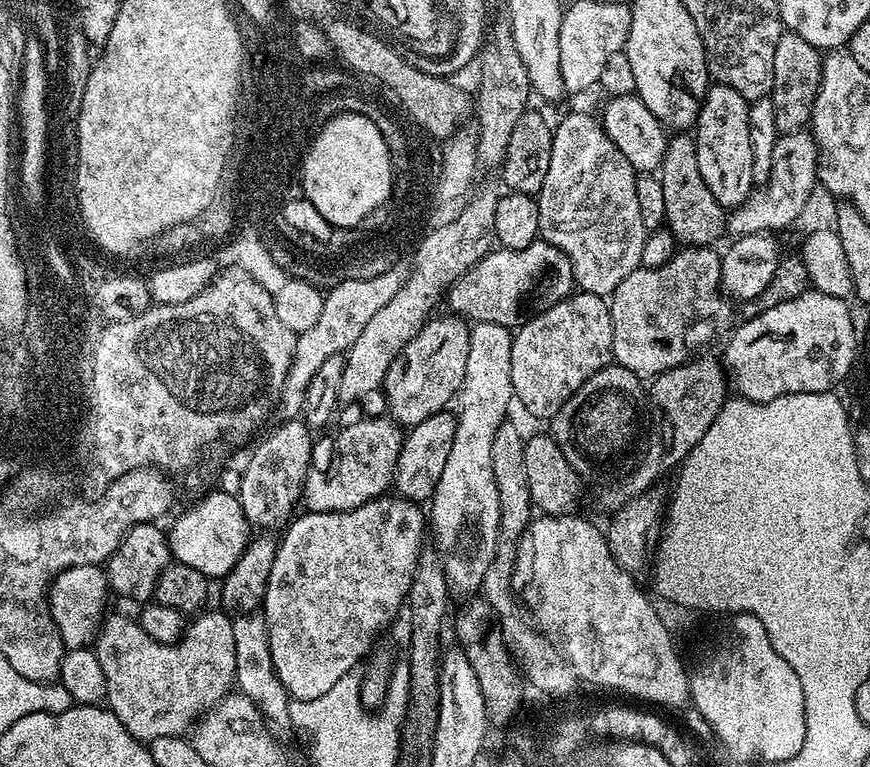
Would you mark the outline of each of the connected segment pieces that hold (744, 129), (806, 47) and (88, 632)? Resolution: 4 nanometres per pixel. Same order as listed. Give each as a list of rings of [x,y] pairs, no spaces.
[[[713,83],[700,103],[700,113],[694,125],[694,139],[698,150],[698,170],[702,170],[702,182],[714,194],[725,210],[733,210],[746,202],[754,191],[758,165],[754,158],[754,146],[750,142],[749,101],[725,84]]]
[[[781,31],[778,46],[774,50],[774,86],[770,97],[777,133],[797,132],[811,121],[814,102],[822,82],[823,65],[821,49],[810,46],[810,42],[798,34]]]
[[[83,564],[82,566],[67,568],[53,578],[48,590],[48,609],[58,626],[58,634],[62,638],[65,649],[87,648],[95,641],[106,615],[104,603],[107,602],[108,596],[110,597],[110,589],[105,569],[95,564]]]

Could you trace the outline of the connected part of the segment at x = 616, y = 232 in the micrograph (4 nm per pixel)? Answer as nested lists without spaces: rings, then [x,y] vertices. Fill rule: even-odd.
[[[572,112],[555,125],[552,133],[552,153],[550,154],[550,170],[546,170],[546,182],[541,186],[536,205],[538,206],[538,222],[540,232],[548,232],[548,220],[560,212],[560,204],[564,208],[580,208],[584,204],[584,216],[576,216],[576,236],[584,240],[584,248],[576,248],[572,256],[576,256],[576,264],[572,268],[574,284],[579,291],[589,292],[595,296],[611,297],[612,292],[635,268],[641,267],[642,242],[645,238],[642,226],[642,210],[638,210],[638,192],[636,190],[637,171],[630,162],[626,162],[626,154],[618,150],[606,134],[603,123],[596,120],[588,112]]]

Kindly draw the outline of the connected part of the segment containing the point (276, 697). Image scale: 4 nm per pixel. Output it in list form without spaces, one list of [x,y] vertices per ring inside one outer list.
[[[240,614],[233,619],[234,630],[234,662],[236,663],[235,687],[260,707],[264,715],[264,723],[273,733],[289,731],[292,728],[292,719],[288,713],[289,695],[284,683],[278,678],[274,670],[274,662],[270,654],[270,638],[268,637],[268,624],[260,614]]]

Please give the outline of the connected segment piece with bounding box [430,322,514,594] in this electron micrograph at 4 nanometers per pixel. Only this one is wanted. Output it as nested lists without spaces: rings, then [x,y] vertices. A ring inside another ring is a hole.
[[[494,322],[471,325],[470,354],[466,354],[466,374],[458,393],[460,412],[456,416],[450,458],[446,458],[442,478],[438,478],[438,486],[430,501],[430,536],[436,539],[434,551],[440,557],[444,577],[453,593],[476,594],[481,591],[486,570],[490,562],[494,562],[500,537],[498,486],[494,486],[490,446],[494,446],[498,426],[505,423],[508,407],[514,404],[510,382],[512,337],[509,329]]]

